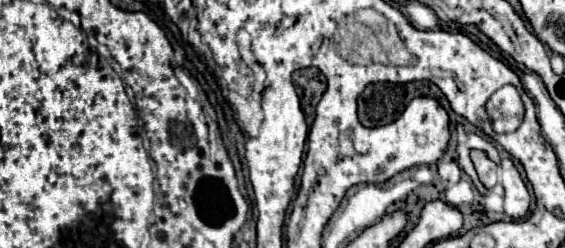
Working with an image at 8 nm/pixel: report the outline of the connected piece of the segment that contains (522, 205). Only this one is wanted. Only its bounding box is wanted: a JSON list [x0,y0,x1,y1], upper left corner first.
[500,159,530,219]

